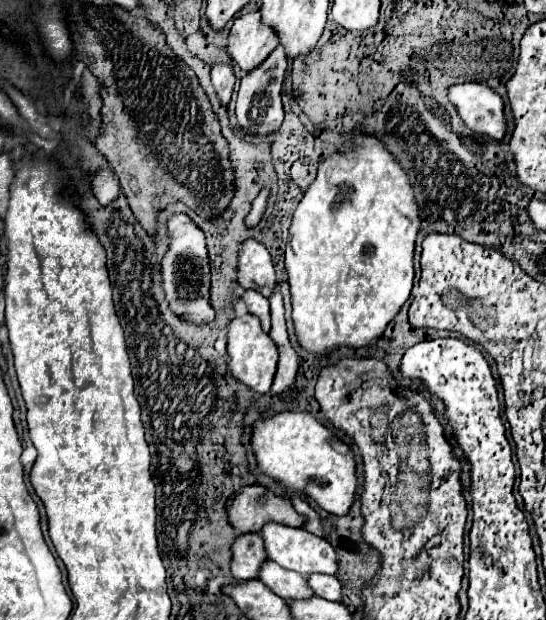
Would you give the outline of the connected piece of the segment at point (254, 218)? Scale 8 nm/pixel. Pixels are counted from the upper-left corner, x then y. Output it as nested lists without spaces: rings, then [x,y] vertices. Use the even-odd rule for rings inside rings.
[[[262,188],[260,194],[256,196],[256,200],[252,202],[252,208],[246,216],[246,228],[254,228],[260,224],[264,212],[266,212],[266,204],[268,204],[268,196],[270,196],[270,188]]]

